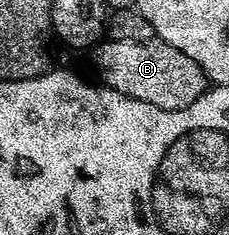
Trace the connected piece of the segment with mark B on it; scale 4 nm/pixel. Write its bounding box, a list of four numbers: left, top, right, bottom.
[93,39,208,109]

